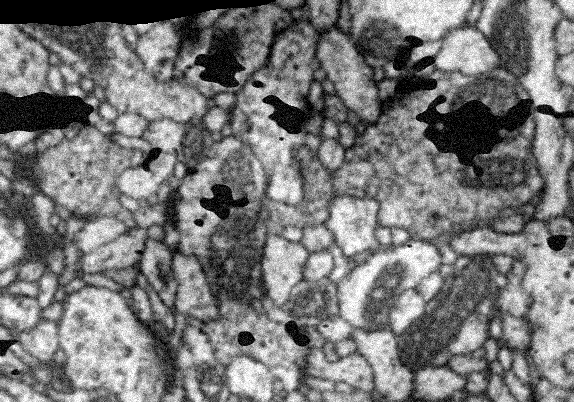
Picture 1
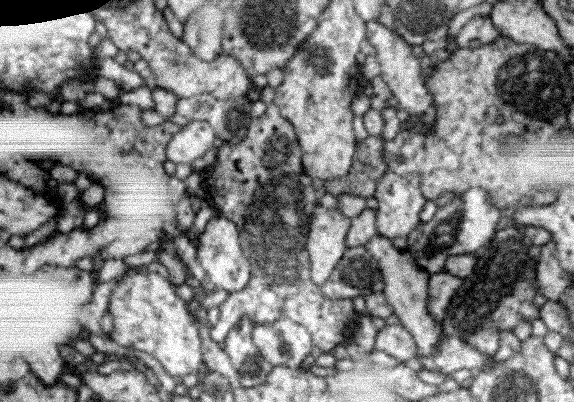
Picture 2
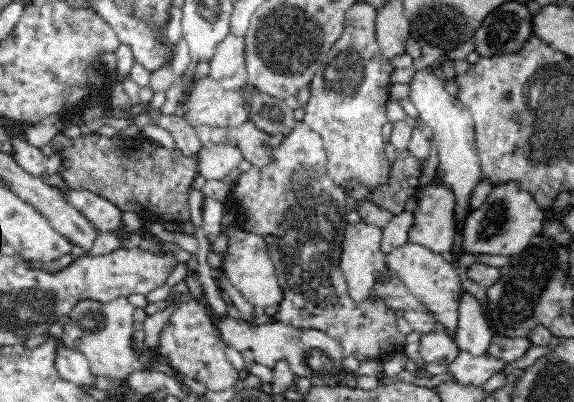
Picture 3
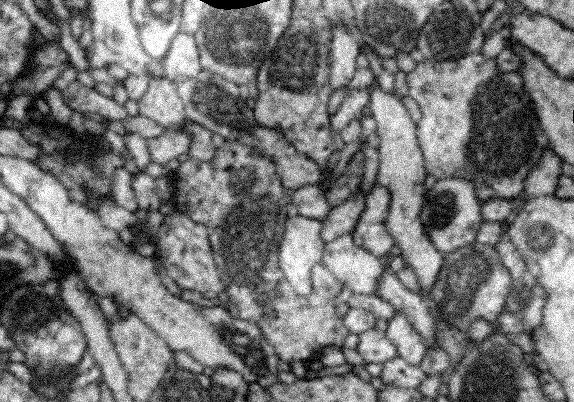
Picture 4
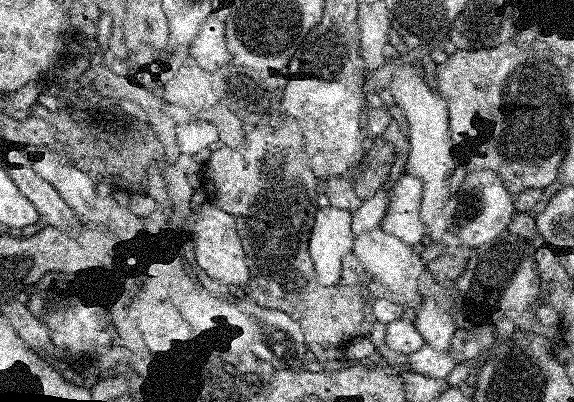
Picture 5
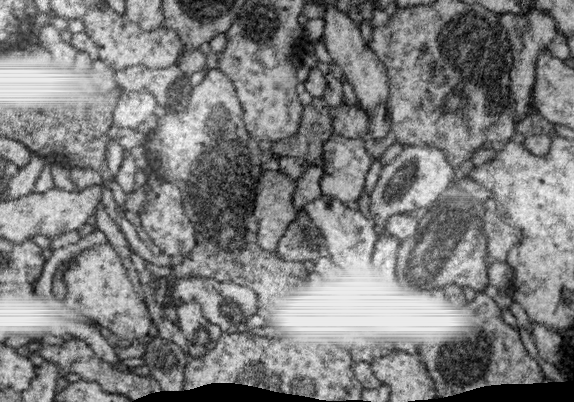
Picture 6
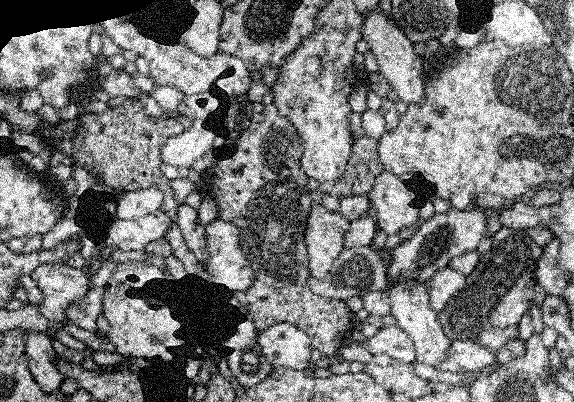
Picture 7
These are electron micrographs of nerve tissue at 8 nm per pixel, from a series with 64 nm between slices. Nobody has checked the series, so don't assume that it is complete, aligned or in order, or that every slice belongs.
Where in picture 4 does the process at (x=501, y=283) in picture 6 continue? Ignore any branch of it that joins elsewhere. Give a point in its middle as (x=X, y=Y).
(x=512, y=324)

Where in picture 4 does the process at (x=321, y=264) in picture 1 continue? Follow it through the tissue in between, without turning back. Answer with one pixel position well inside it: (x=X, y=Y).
(x=342, y=219)

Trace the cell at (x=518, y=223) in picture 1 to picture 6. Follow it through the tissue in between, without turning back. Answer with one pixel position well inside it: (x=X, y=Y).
(x=482, y=156)

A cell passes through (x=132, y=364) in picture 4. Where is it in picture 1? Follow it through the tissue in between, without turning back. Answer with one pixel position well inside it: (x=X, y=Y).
(x=106, y=348)

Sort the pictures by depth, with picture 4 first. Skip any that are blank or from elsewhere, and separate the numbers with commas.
4, 5, 3, 6, 2, 7, 1

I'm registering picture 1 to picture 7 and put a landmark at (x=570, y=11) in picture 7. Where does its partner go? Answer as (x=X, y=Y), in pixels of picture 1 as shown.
(x=529, y=38)

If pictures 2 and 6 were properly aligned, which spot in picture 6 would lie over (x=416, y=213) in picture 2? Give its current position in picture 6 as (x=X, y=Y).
(x=360, y=174)

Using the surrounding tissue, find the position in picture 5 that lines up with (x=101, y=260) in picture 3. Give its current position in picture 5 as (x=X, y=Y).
(x=70, y=231)

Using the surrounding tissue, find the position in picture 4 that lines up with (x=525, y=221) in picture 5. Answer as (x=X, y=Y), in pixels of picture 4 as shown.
(x=495, y=230)

